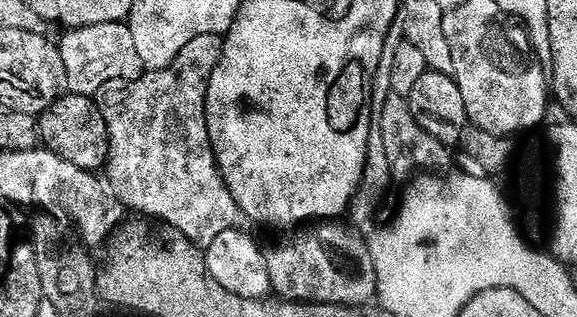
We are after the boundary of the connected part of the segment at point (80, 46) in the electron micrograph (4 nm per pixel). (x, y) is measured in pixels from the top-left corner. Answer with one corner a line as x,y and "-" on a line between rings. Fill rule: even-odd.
127,23
78,27
68,30
64,35
67,36
61,41
58,40
57,46
61,61
65,61
66,90
72,95
95,97
112,85
137,79
144,74
145,68
137,54
137,44
133,41
133,33

